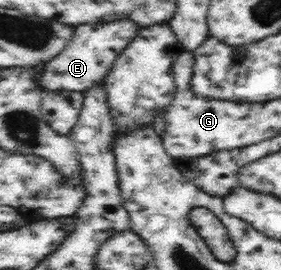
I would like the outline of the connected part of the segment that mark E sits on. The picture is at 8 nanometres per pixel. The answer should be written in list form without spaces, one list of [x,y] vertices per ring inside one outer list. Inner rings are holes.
[[[111,21],[111,23],[97,23],[97,25],[79,25],[75,27],[69,47],[65,47],[57,57],[45,63],[41,73],[35,75],[37,83],[45,91],[87,91],[93,85],[104,83],[117,57],[129,43],[137,37],[139,27],[131,21]]]

